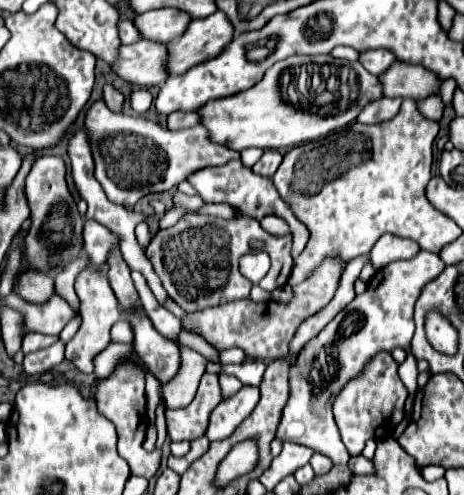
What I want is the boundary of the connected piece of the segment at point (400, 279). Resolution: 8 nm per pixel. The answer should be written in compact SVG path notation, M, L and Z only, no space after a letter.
M420 250L412 260L388 264L368 282L364 294L356 296L336 314L336 320L332 320L328 328L304 344L288 372L290 394L276 430L278 440L310 446L328 456L334 464L348 464L350 454L340 440L332 416L332 398L336 398L352 378L358 378L378 352L392 352L394 348L402 348L406 354L410 352L410 340L414 334L414 302L420 296L422 286L436 278L440 270L444 270L440 256L426 250Z

